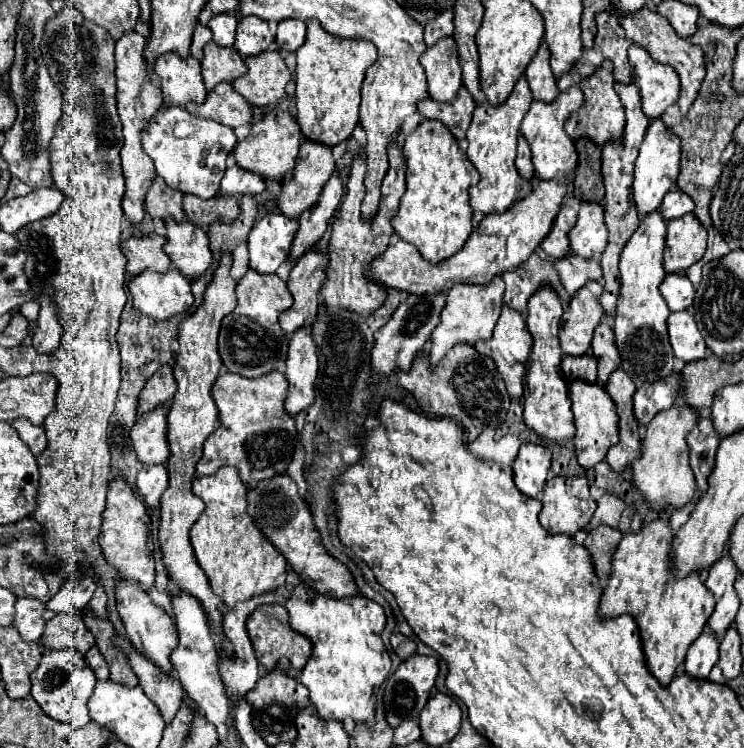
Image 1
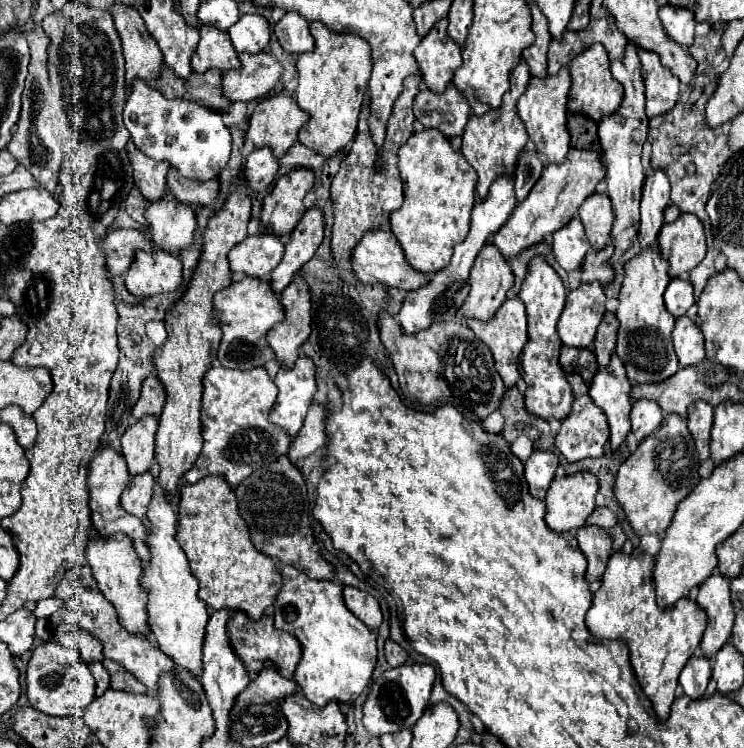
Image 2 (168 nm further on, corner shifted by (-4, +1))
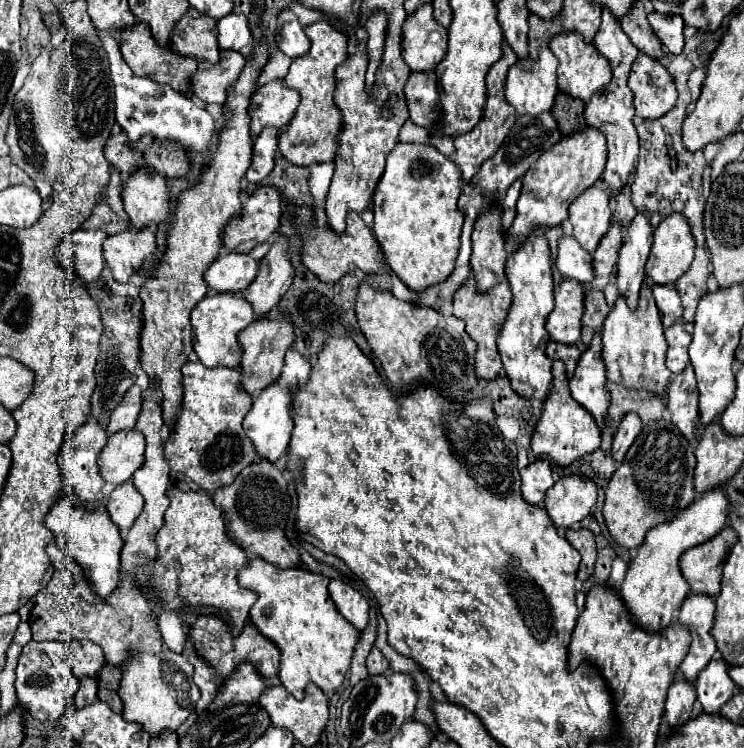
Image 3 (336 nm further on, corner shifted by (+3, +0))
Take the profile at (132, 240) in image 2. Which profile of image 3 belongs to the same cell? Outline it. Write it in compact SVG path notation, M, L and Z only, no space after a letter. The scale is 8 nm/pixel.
M74 231L68 239L64 239L64 245L56 249L56 257L60 263L70 269L76 277L80 277L84 284L100 279L100 273L106 265L104 261L104 249L102 243L106 241L106 231Z

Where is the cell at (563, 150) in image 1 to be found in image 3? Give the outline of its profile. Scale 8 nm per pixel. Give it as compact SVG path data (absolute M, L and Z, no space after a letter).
M544 47L544 51L540 51L540 59L538 61L532 61L530 57L528 59L518 59L510 67L508 79L506 79L506 99L516 109L518 115L538 117L538 115L542 115L542 113L552 109L552 105L556 101L556 95L558 95L556 69L558 69L558 59L546 47Z

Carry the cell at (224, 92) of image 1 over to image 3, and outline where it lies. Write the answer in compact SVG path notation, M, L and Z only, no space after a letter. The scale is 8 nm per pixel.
M136 23L132 29L126 29L122 33L122 45L120 45L122 57L126 59L126 63L130 65L130 69L138 75L138 77L150 77L152 81L160 83L160 85L170 85L174 91L178 93L190 93L192 91L192 75L198 71L198 61L192 57L180 57L170 49L162 49L152 33L148 31L148 27L144 27L142 23Z

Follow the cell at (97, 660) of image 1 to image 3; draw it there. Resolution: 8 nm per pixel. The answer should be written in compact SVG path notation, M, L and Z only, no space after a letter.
M84 677L80 679L80 689L76 693L76 699L72 699L72 711L86 707L88 703L96 701L96 693L98 693L98 683L94 677Z

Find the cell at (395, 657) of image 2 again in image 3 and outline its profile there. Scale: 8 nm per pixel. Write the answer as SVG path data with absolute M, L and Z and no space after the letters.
M372 647L368 659L366 659L366 665L368 665L368 671L372 675L380 675L380 673L388 673L390 671L390 665L388 665L388 659L376 649Z

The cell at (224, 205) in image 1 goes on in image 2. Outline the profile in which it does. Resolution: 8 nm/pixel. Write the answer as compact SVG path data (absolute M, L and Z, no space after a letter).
M175 170L167 172L167 188L175 194L177 200L197 206L197 204L213 204L219 192L217 180L207 182L191 182L189 178L183 178L181 174L175 174Z

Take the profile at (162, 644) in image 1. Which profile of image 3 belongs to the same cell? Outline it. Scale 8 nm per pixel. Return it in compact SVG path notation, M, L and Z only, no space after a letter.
M64 489L64 495L52 509L54 511L46 515L46 525L54 533L56 545L80 563L90 585L94 583L96 595L100 595L102 599L110 597L120 583L120 551L124 547L124 541L118 533L118 527L112 523L106 507L88 511L76 501L76 493L72 489Z

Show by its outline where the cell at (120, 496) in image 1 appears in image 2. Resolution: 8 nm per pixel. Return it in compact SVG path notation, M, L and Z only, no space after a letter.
M101 446L95 454L95 458L91 460L89 464L89 474L87 474L87 488L91 492L91 502L89 502L89 508L91 508L91 522L95 526L95 530L99 534L115 534L115 532L123 532L131 538L141 538L145 540L147 538L147 526L143 524L143 520L127 514L121 504L119 504L119 498L121 498L121 492L125 490L127 482L131 480L131 476L127 474L127 466L125 466L125 460L121 458L121 454L111 448L111 446Z

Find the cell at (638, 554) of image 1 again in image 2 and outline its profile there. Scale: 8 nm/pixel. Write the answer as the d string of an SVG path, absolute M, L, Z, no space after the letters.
M611 554L601 578L601 588L595 592L593 604L585 616L585 624L587 630L599 640L623 640L627 644L635 680L639 680L643 694L651 700L659 722L665 722L675 700L677 680L685 696L693 700L701 698L711 676L711 660L693 656L707 626L705 612L699 612L699 606L689 598L681 598L671 610L659 608L655 602L655 588L651 578L653 564L653 556L647 554Z

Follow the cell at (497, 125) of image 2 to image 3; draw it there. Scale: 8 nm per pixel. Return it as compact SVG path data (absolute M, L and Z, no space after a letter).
M504 43L504 55L500 61L496 61L492 65L492 69L488 71L488 77L486 77L486 83L488 83L488 99L486 99L486 107L484 107L484 115L482 119L478 121L478 125L468 131L468 133L462 133L458 137L454 137L454 155L450 157L452 161L458 163L458 167L462 169L462 179L464 181L470 181L482 167L482 163L486 159L490 159L498 149L500 149L500 143L506 139L508 131L512 129L512 125L516 123L516 111L512 109L510 103L506 103L506 97L504 97L504 85L506 85L506 75L508 75L508 69L518 61L516 53L512 53L512 49L508 47L508 43Z

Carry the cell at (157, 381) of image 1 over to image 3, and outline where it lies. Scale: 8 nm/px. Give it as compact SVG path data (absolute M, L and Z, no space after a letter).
M134 383L128 389L128 395L124 395L122 403L116 407L116 411L112 411L108 431L116 433L116 431L122 431L122 429L132 429L138 421L140 409L142 409L142 389Z

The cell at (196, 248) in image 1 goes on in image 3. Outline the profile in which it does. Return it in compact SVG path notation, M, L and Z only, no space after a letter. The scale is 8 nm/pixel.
M146 165L136 175L124 179L122 199L130 223L136 229L156 229L170 219L170 191L166 181Z

